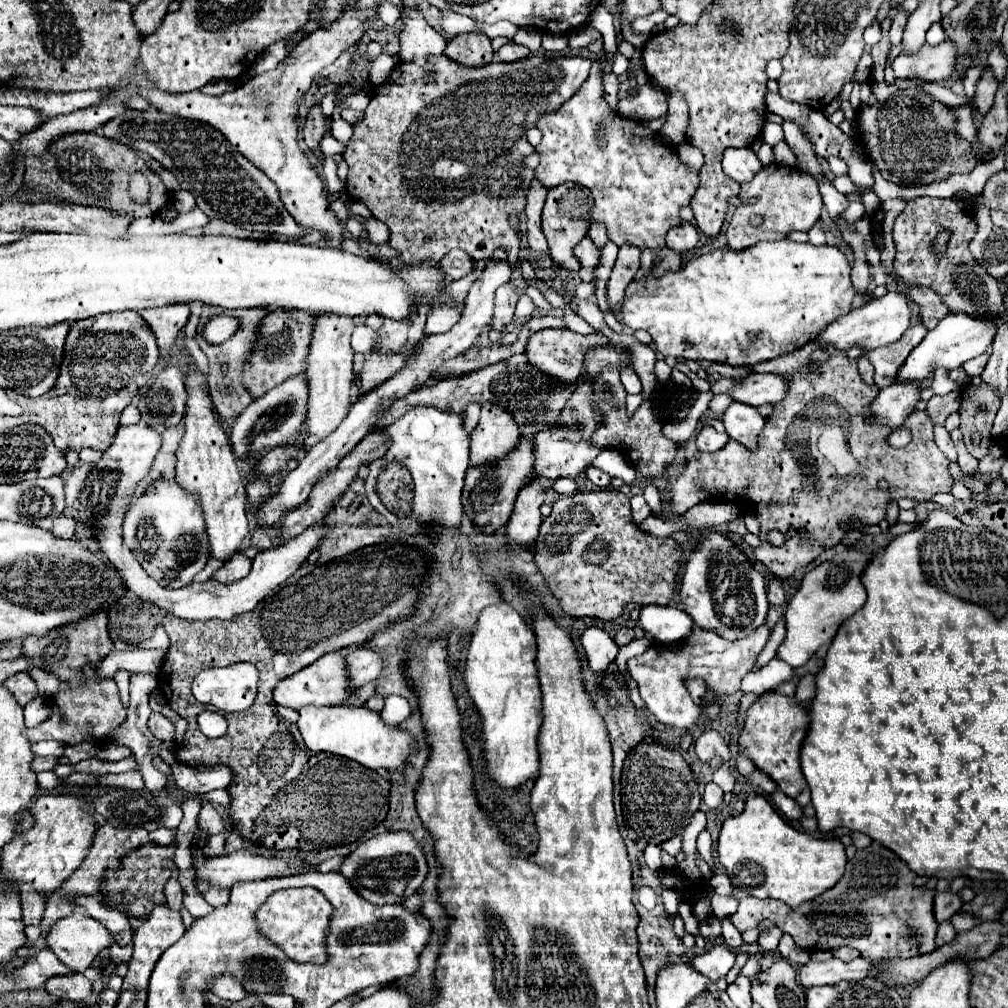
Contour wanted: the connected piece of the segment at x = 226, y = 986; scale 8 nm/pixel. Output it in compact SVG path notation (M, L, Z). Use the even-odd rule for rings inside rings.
M220 975L220 977L212 979L212 993L222 999L230 999L230 1001L240 1001L240 999L248 997L244 987L232 975Z

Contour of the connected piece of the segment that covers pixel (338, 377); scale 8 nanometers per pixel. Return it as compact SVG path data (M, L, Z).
M318 313L312 339L310 339L310 351L308 351L308 429L310 435L316 439L328 437L348 415L350 407L350 385L352 385L352 345L350 335L354 331L354 321L348 315L336 315L336 313Z

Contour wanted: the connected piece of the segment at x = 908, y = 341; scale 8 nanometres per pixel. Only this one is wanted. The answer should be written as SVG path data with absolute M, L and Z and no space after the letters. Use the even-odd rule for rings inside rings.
M918 323L918 325L912 325L896 343L878 347L878 349L866 353L866 357L872 361L872 365L876 369L876 385L880 389L888 387L896 381L896 375L898 375L900 367L904 365L908 353L922 341L924 335L926 335L926 327L922 323Z

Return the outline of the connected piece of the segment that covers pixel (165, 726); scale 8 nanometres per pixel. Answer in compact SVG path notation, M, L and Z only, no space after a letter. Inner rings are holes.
M152 715L150 723L148 723L148 729L164 743L172 743L174 741L174 725L164 715Z

